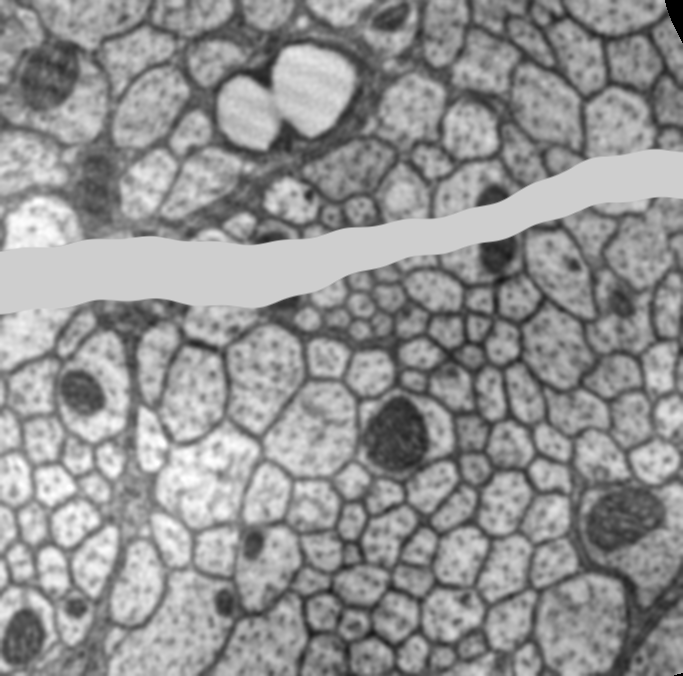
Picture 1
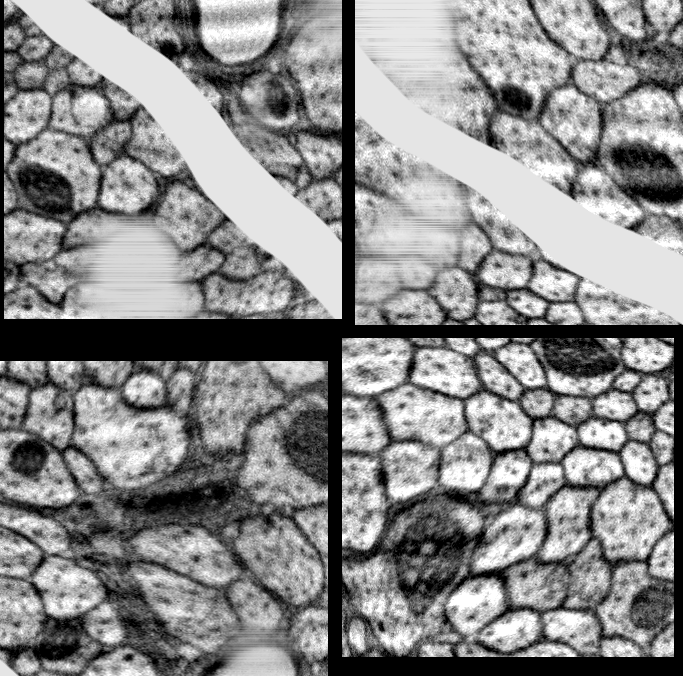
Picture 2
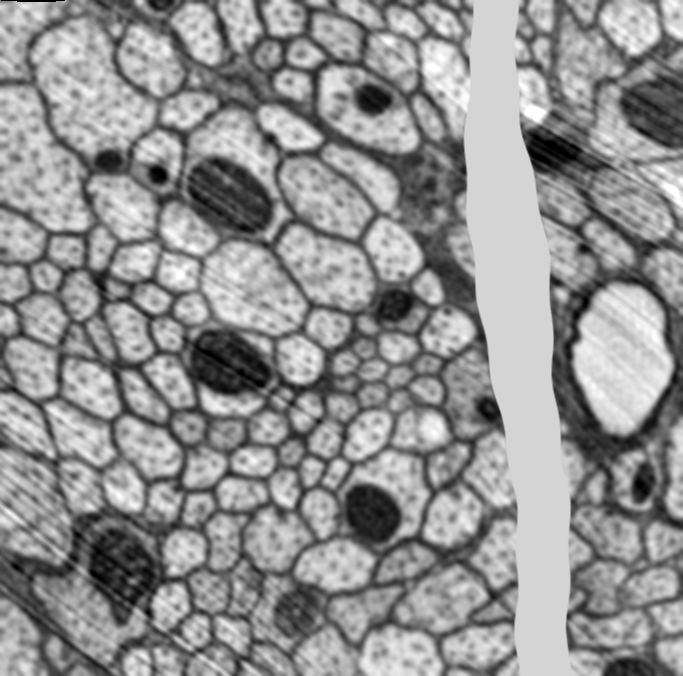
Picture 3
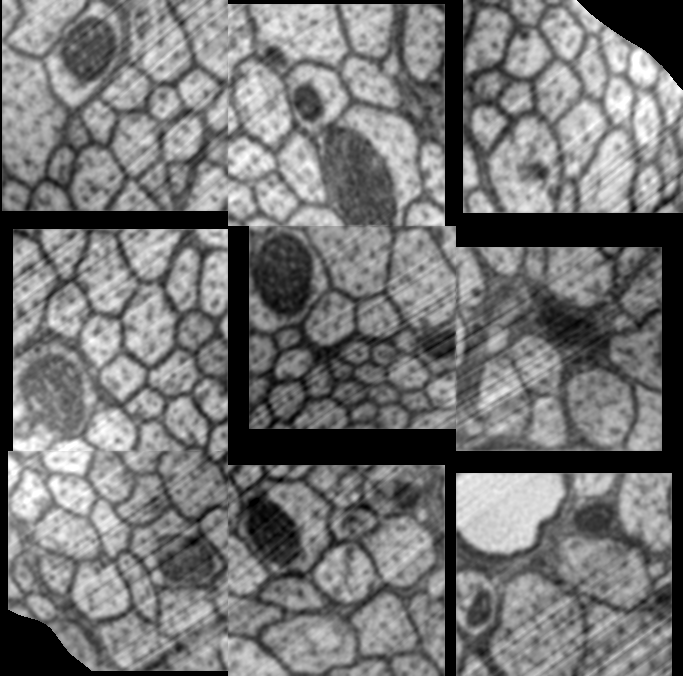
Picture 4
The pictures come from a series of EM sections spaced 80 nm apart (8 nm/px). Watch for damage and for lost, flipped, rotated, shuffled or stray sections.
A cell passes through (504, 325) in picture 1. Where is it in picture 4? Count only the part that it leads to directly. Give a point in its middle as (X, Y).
(222, 442)

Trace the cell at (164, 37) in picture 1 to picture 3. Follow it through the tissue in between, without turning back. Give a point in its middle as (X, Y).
(679, 180)

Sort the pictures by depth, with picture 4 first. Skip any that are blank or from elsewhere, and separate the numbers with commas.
4, 3, 2, 1

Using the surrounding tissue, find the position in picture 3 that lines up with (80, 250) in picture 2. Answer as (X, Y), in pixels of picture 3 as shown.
(387, 589)

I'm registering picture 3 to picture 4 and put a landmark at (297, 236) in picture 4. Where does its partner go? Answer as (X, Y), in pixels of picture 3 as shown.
(211, 325)

